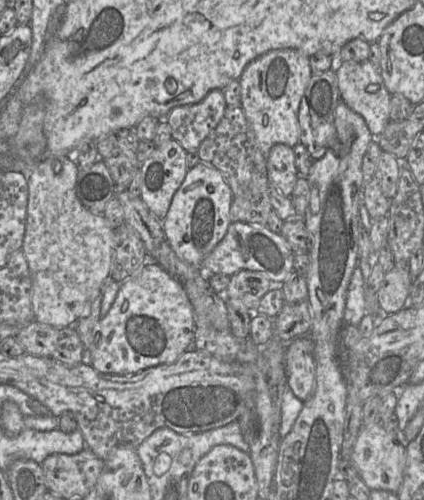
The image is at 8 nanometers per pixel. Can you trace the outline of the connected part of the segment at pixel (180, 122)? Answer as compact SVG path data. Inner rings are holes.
M214 89L198 103L174 107L165 120L171 128L171 136L185 151L198 150L202 141L216 128L224 116L227 103L223 90Z

